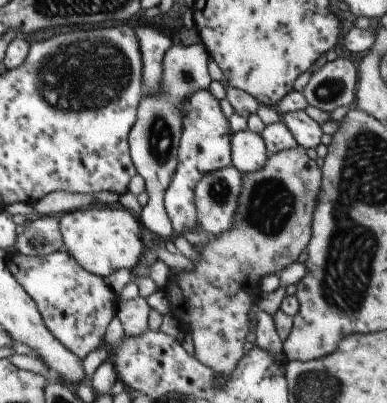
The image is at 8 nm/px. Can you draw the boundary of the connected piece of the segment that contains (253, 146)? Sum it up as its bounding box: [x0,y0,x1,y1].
[232,131,269,174]

